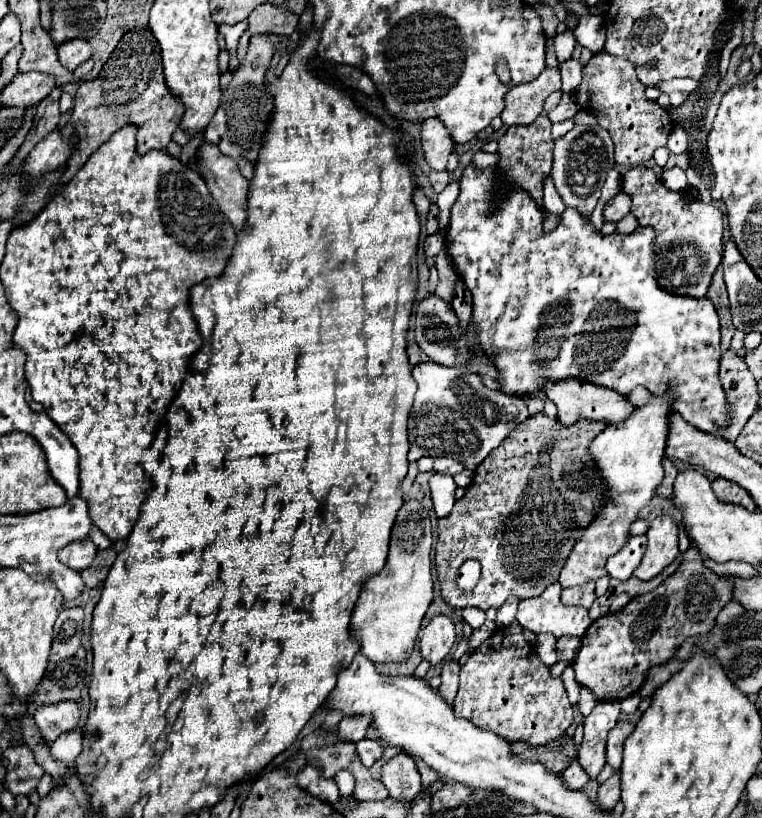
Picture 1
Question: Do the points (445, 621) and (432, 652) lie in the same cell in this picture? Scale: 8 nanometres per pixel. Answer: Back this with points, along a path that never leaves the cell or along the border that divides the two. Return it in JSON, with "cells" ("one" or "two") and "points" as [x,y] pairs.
{"cells":"one","points":[[436,626]]}

